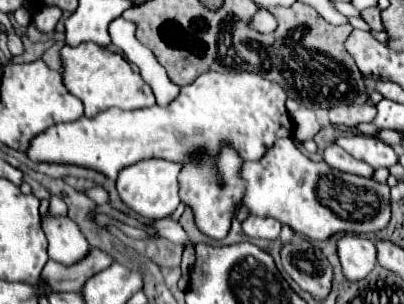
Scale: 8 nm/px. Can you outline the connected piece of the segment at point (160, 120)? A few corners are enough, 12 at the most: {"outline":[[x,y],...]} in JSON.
{"outline":[[205,72],[165,108],[111,108],[31,140],[115,178],[293,136],[277,82]]}

